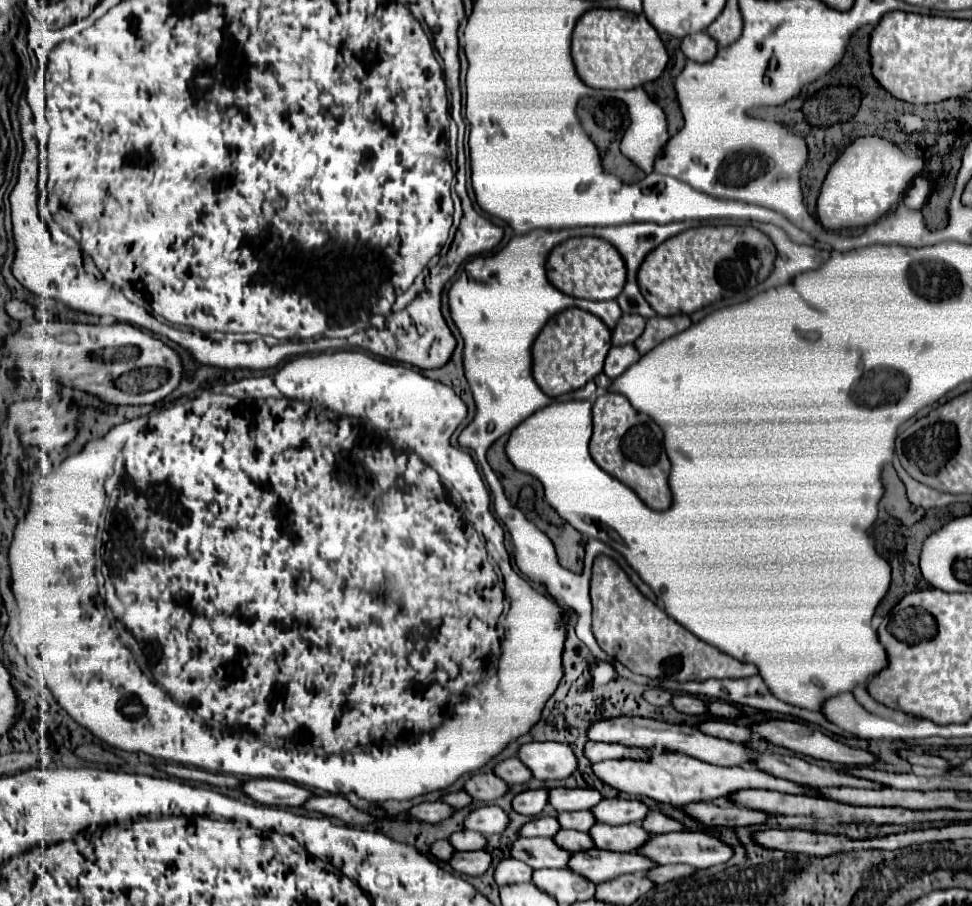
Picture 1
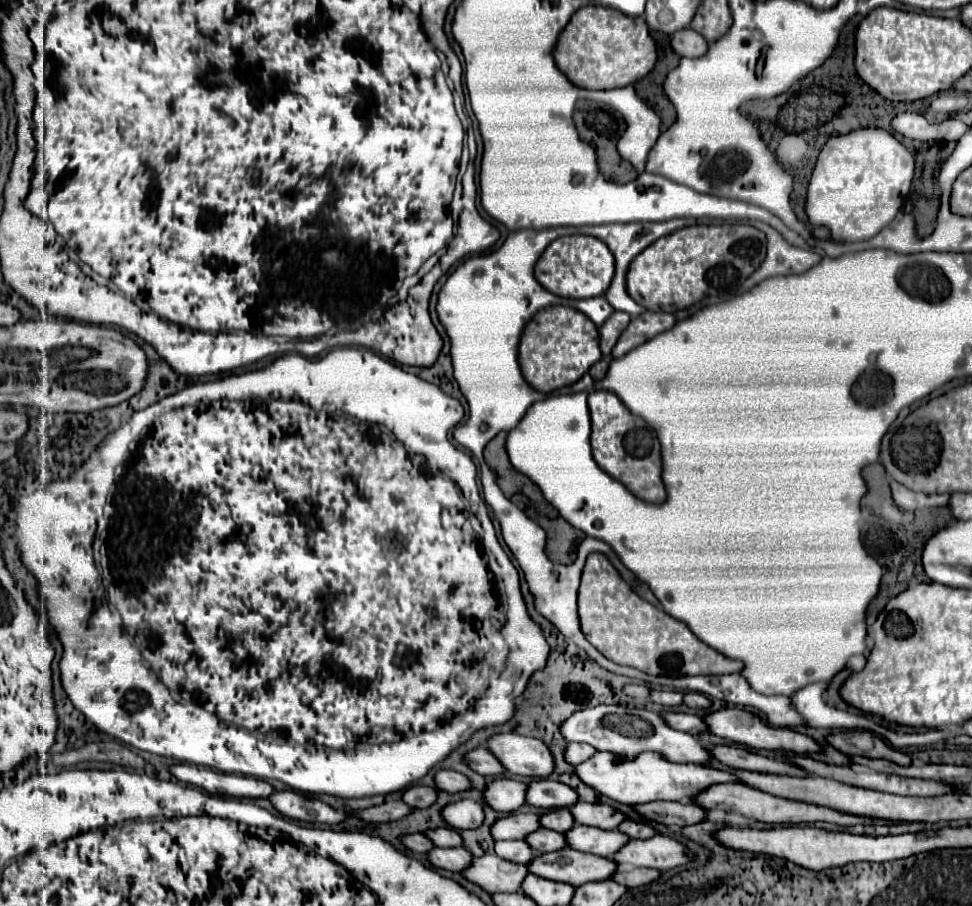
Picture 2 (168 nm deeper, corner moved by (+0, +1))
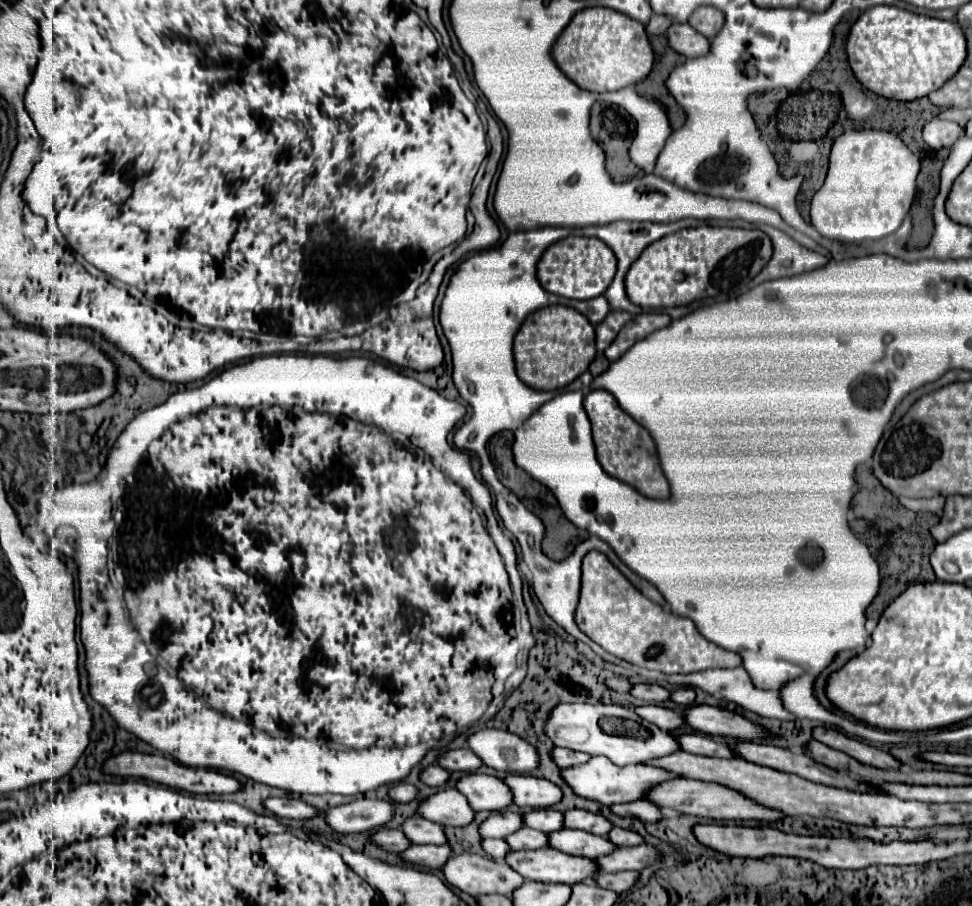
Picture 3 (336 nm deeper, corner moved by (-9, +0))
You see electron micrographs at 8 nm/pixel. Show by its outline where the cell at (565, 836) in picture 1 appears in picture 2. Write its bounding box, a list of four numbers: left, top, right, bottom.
[525,829,565,853]

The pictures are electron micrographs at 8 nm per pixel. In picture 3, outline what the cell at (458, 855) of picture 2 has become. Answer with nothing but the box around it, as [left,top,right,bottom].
[402,844,452,870]

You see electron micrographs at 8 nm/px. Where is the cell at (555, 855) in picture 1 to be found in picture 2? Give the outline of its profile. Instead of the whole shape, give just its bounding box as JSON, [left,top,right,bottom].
[495,841,535,865]

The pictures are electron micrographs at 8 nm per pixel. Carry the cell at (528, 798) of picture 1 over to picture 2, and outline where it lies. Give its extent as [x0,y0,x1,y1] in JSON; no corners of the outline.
[483,777,527,813]

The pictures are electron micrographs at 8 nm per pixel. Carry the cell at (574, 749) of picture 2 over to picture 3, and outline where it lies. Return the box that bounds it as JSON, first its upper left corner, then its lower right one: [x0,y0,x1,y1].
[552,748,590,768]

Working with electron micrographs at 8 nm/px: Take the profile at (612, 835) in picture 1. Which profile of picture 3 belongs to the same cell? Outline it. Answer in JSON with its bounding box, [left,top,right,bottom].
[550,828,616,860]

